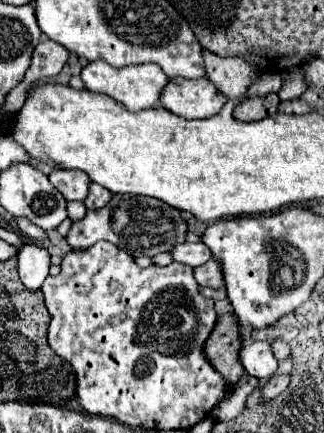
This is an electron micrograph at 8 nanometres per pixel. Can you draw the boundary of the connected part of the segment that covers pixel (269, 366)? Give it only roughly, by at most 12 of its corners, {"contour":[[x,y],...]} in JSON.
{"contour":[[244,342],[240,362],[250,376],[268,380],[278,366],[270,342]]}

